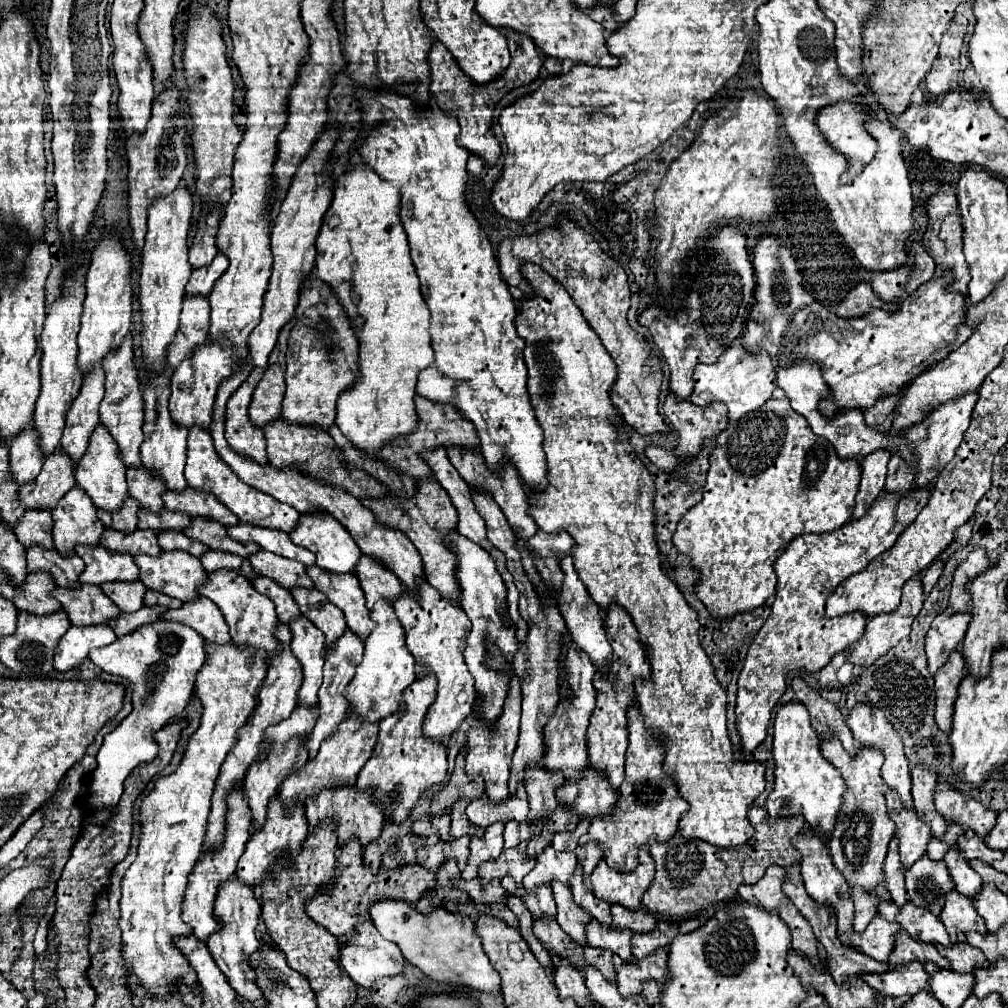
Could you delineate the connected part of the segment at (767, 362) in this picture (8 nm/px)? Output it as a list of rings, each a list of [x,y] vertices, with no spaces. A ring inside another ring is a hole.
[[[733,342],[715,364],[697,364],[693,372],[695,390],[691,394],[691,402],[699,406],[707,406],[713,400],[721,400],[729,406],[729,420],[739,420],[747,412],[763,406],[777,388],[775,384],[775,366],[767,352],[747,352],[743,344]]]

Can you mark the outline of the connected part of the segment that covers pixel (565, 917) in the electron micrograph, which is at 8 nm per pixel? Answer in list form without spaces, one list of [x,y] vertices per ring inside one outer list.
[[[551,882],[553,888],[553,898],[557,904],[557,914],[555,920],[559,922],[559,926],[577,942],[577,944],[587,944],[585,940],[585,924],[591,922],[591,914],[585,912],[583,908],[579,908],[573,900],[573,894],[569,890],[567,884],[559,884],[559,882]]]

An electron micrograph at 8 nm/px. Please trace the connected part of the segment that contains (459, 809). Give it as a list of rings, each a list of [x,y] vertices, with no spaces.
[[[457,800],[457,804],[453,806],[453,812],[451,812],[451,836],[453,838],[461,838],[465,834],[469,834],[469,836],[481,836],[483,834],[483,830],[475,828],[467,820],[465,806],[467,806],[467,800]]]

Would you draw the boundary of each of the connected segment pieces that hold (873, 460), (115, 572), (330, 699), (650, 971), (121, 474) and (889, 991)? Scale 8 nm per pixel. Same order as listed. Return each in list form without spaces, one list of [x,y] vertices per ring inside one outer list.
[[[871,452],[871,456],[865,456],[861,462],[863,474],[861,474],[861,484],[859,484],[859,494],[857,494],[857,506],[853,512],[853,518],[861,518],[867,508],[873,504],[873,500],[879,496],[879,492],[885,486],[885,476],[887,476],[887,462],[889,462],[891,452]]]
[[[95,544],[95,548],[77,548],[75,552],[85,562],[85,568],[79,574],[81,584],[99,586],[103,582],[139,580],[139,568],[127,552],[107,552],[101,544]]]
[[[349,628],[345,630],[345,634],[341,636],[341,640],[337,640],[331,648],[327,648],[327,656],[325,656],[325,668],[323,668],[323,684],[319,688],[319,720],[313,728],[313,732],[309,734],[309,738],[303,742],[305,748],[309,750],[309,758],[313,758],[321,746],[321,742],[331,736],[335,732],[335,728],[339,726],[339,722],[347,716],[349,712],[349,704],[343,696],[343,688],[347,688],[347,684],[353,680],[355,676],[355,666],[363,660],[363,642],[359,640],[359,636],[355,636]]]
[[[657,948],[653,954],[643,960],[635,960],[633,964],[623,964],[619,956],[613,956],[613,966],[617,972],[615,982],[621,996],[635,996],[639,994],[639,980],[655,980],[659,984],[667,980],[667,950]]]
[[[97,424],[95,436],[91,436],[91,444],[87,446],[87,456],[83,456],[83,460],[79,460],[75,468],[75,480],[77,486],[91,496],[97,508],[103,508],[107,512],[115,512],[121,508],[123,498],[127,496],[125,468],[123,460],[119,460],[119,448],[115,448],[115,440],[111,440],[111,436],[103,432],[103,424]]]
[[[921,962],[903,964],[899,968],[889,966],[889,968],[891,972],[883,972],[883,974],[873,972],[863,976],[863,980],[883,996],[903,996],[903,994],[913,996],[919,990],[929,988],[929,974],[925,972]]]

